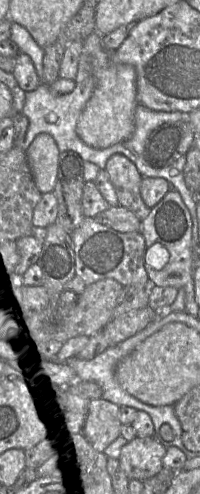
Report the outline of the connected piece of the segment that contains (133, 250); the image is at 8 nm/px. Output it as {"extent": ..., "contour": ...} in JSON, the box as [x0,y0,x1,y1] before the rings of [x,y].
{"extent":[72,217,150,287],"contour":[[[84,217],[72,232],[76,275],[86,285],[103,279],[114,279],[122,286],[150,287],[145,269],[145,239],[141,232],[122,233],[99,223],[95,218]]]}

